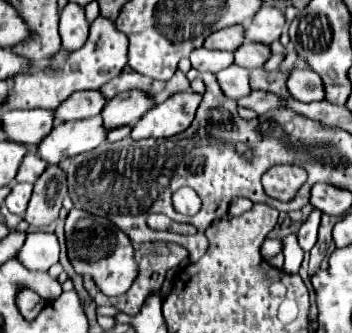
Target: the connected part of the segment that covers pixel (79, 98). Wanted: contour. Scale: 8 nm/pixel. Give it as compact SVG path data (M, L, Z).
M97 90L75 92L59 108L55 108L55 122L59 124L59 122L97 116L97 114L101 114L103 104L105 104L105 98Z

